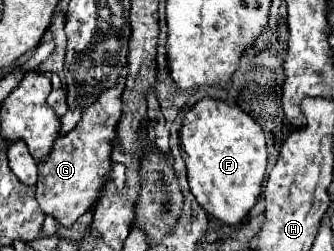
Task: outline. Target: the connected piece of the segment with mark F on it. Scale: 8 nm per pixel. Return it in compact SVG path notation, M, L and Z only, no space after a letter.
M205 95L185 113L179 137L181 137L181 149L183 149L183 159L187 167L189 187L197 203L203 205L203 209L209 215L229 225L239 223L253 209L253 205L261 195L261 183L267 167L267 145L265 145L261 125L245 111L241 111L237 105L227 105L215 97Z

